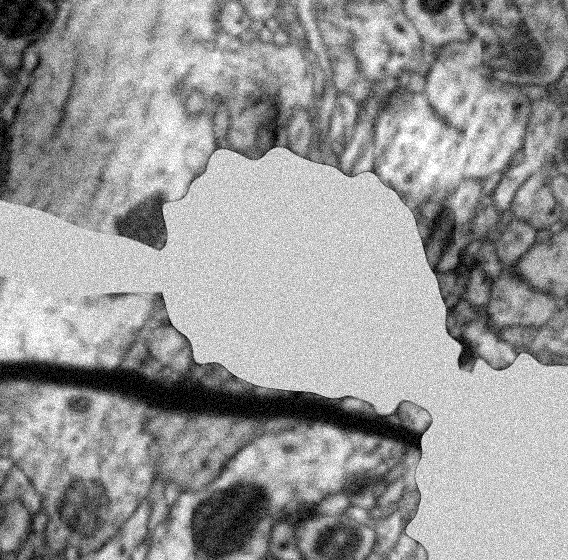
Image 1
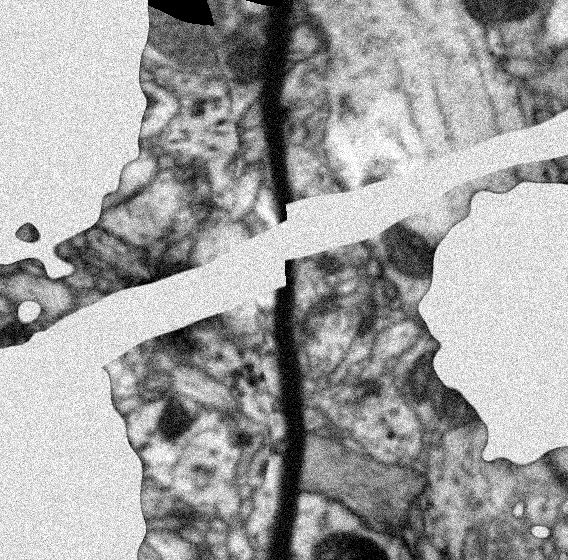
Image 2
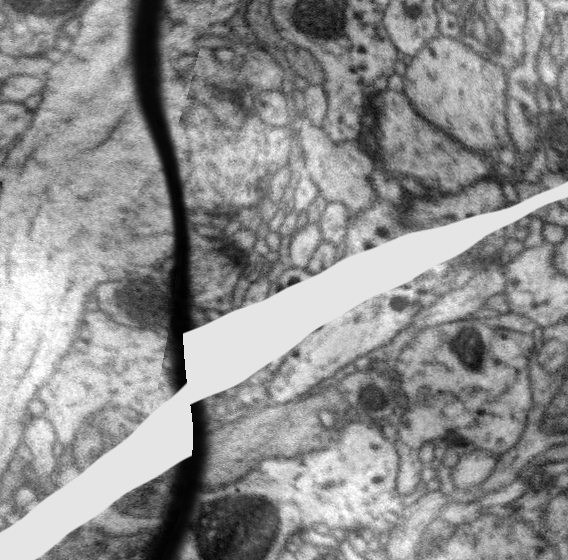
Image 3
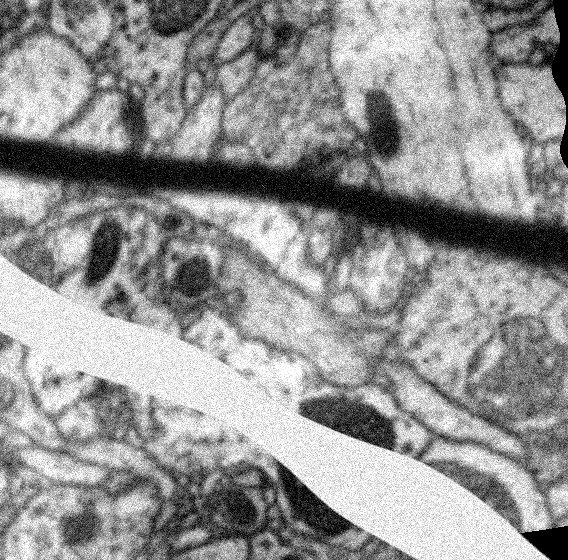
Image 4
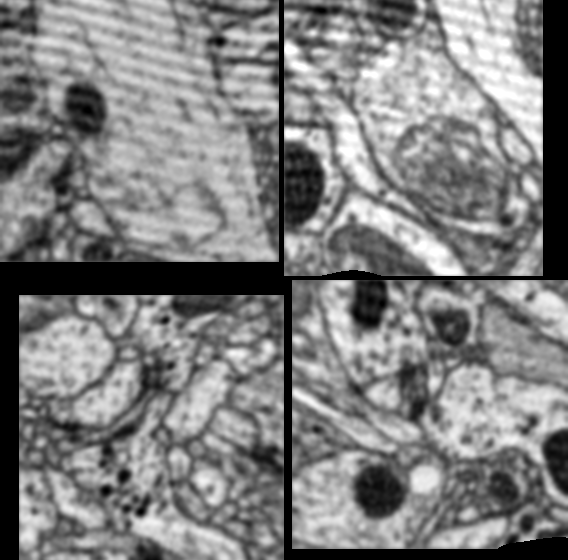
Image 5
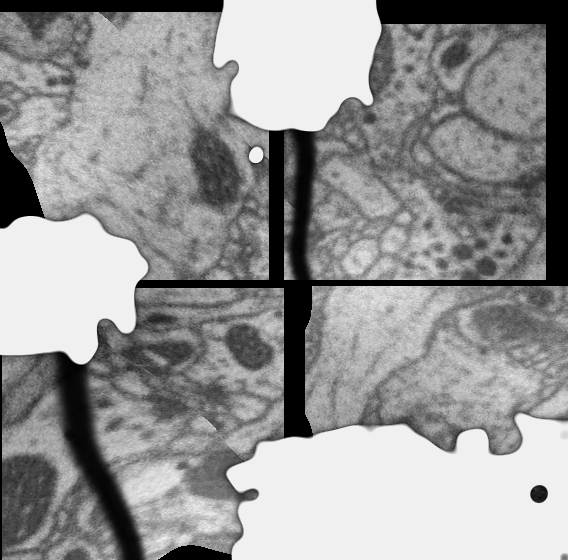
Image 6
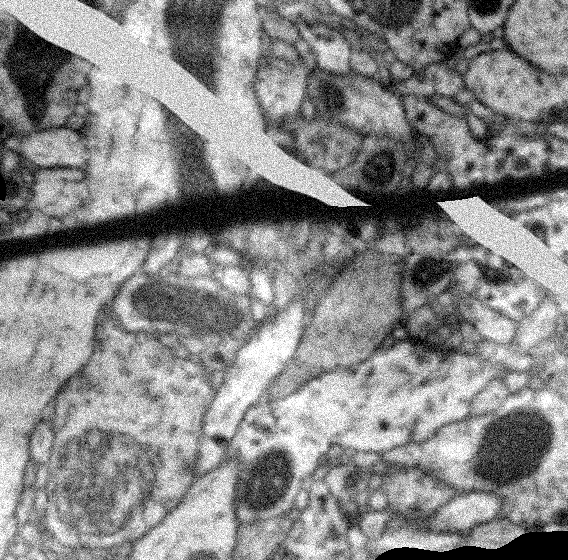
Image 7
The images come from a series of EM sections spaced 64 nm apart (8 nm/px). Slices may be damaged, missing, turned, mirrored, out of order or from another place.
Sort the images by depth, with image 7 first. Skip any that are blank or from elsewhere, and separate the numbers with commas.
7, 6, 5, 4, 3, 2, 1

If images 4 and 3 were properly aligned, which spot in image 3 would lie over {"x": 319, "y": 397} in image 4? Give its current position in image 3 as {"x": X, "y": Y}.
{"x": 252, "y": 490}

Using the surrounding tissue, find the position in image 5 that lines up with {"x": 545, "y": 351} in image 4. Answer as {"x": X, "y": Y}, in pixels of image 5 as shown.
{"x": 479, "y": 162}

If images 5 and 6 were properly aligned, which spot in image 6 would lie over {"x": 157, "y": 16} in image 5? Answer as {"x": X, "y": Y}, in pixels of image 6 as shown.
{"x": 118, "y": 55}

